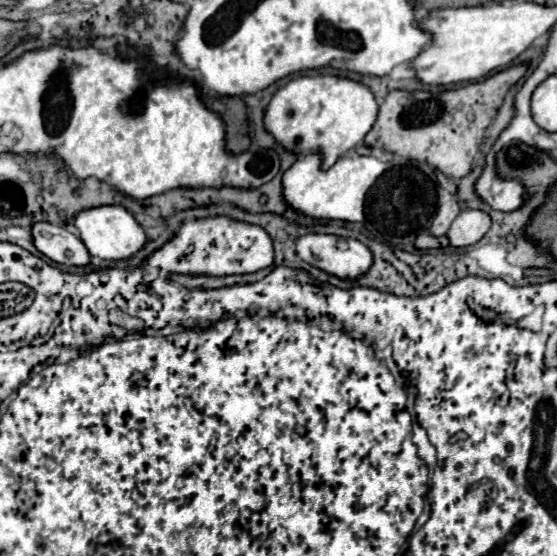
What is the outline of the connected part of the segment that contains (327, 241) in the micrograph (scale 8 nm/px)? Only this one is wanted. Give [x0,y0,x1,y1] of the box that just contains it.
[296,235,372,281]

